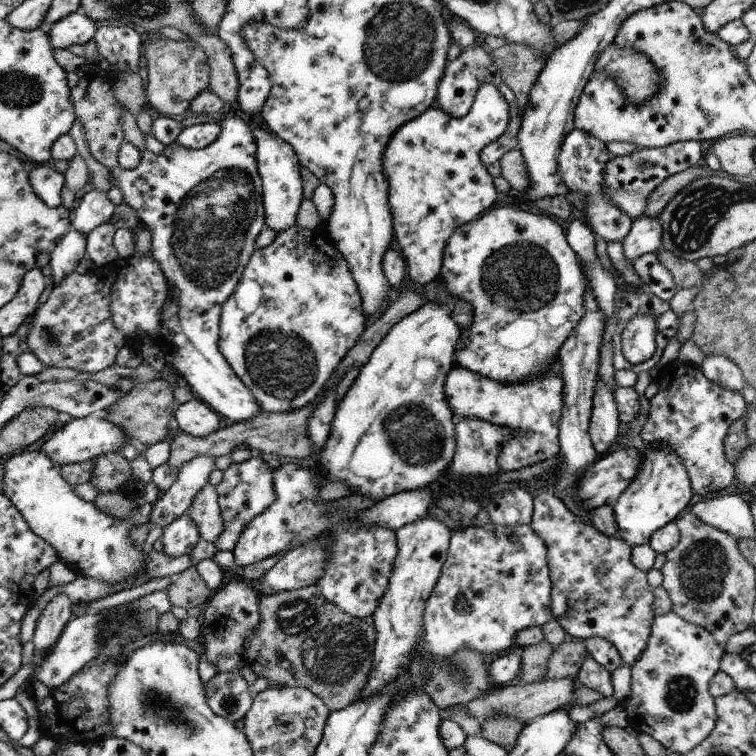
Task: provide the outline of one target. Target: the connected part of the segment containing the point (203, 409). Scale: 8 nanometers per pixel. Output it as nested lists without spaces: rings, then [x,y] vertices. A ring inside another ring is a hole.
[[[192,398],[176,406],[174,429],[195,437],[204,437],[220,429],[224,424],[222,416],[210,408],[203,399]]]

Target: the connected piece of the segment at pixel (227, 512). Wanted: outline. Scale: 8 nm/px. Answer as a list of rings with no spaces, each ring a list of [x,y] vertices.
[[[254,454],[246,462],[232,462],[226,470],[222,471],[222,481],[215,486],[222,520],[224,520],[224,530],[214,542],[217,550],[232,552],[244,529],[256,516],[266,512],[268,506],[276,500],[274,471],[266,463],[264,456],[259,454]]]

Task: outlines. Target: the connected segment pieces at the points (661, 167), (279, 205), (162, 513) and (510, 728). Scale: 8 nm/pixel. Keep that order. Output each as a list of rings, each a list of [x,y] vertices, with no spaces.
[[[698,141],[677,142],[667,147],[638,149],[630,154],[611,157],[604,168],[604,182],[608,198],[624,212],[630,220],[636,220],[644,214],[646,202],[654,189],[669,176],[682,172],[702,162],[702,144]]]
[[[261,130],[254,131],[254,140],[256,141],[256,166],[260,175],[262,185],[262,202],[265,210],[266,227],[274,230],[276,234],[292,228],[296,224],[296,215],[298,208],[302,203],[304,196],[302,192],[302,174],[300,174],[301,164],[294,154],[294,150],[280,136],[272,136],[272,132]]]
[[[196,456],[194,460],[183,464],[176,482],[153,504],[148,524],[165,529],[186,513],[194,496],[209,483],[208,478],[215,469],[214,460],[212,456]]]
[[[494,716],[488,718],[486,724],[481,725],[481,736],[486,740],[500,745],[507,753],[512,752],[516,746],[517,738],[525,724],[512,720],[508,716]]]

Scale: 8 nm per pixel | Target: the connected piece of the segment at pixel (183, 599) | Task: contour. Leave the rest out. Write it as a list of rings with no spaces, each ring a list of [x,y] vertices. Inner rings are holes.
[[[190,567],[177,575],[166,590],[171,605],[186,608],[187,611],[188,608],[206,604],[212,596],[196,567]]]

